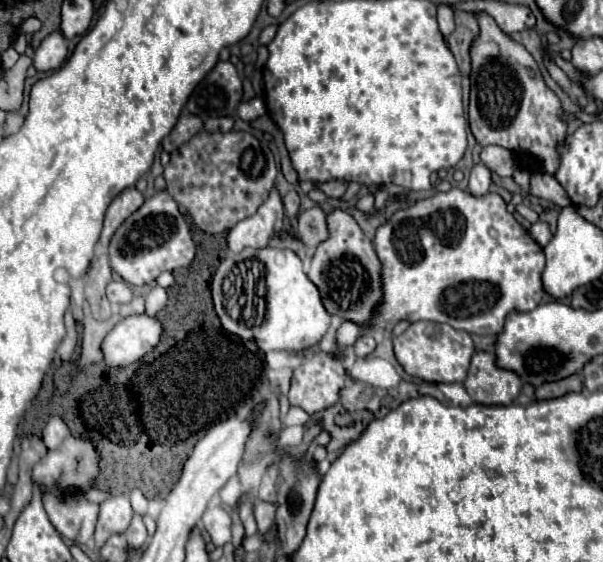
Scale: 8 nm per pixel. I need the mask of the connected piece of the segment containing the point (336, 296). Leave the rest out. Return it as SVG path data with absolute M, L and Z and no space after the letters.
M334 208L326 214L326 224L330 236L318 244L308 278L318 286L322 302L332 316L342 316L346 320L364 324L380 300L380 262L370 240L366 240L360 226L348 212Z

